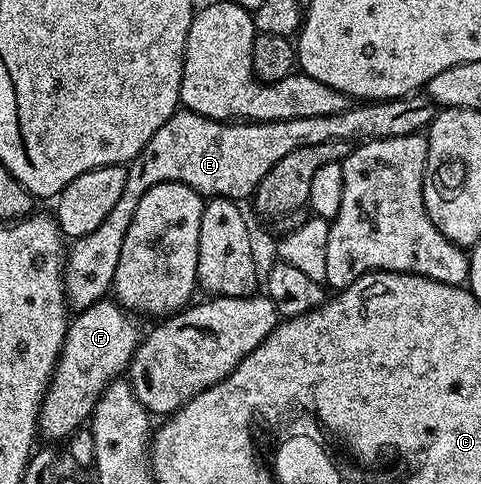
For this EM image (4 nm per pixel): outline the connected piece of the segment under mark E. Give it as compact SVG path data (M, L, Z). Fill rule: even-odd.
M417 91L406 97L393 97L390 101L370 101L354 103L346 111L334 115L310 115L306 119L286 119L285 121L215 121L197 113L178 111L154 135L150 135L150 143L138 151L133 161L129 161L126 168L126 187L122 187L122 196L106 219L90 235L75 238L67 246L64 259L64 296L73 310L79 311L90 307L94 303L105 300L112 289L114 271L118 271L118 255L122 255L122 243L126 240L126 231L130 231L130 219L134 219L134 211L138 207L138 199L150 191L150 187L158 187L158 183L180 181L190 187L195 193L207 199L210 197L229 197L231 201L243 202L243 197L251 198L255 194L258 183L282 159L290 155L298 147L314 147L318 143L331 141L350 141L353 143L377 141L387 137L401 137L427 130L432 124L433 117L438 112L437 106L432 104L427 92Z

